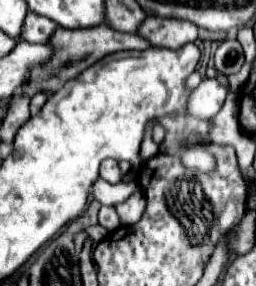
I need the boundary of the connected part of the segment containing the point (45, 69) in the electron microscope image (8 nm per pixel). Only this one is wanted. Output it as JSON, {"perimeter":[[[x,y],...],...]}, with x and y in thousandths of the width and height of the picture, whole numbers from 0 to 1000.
{"perimeter":[[[371,87],[363,101],[293,101],[293,108],[270,108],[270,101],[223,101],[215,122],[199,129],[199,150],[215,157],[223,185],[207,192],[207,206],[168,227],[168,234],[137,234],[113,262],[113,283],[98,290],[98,304],[82,311],[90,325],[113,325],[129,332],[137,318],[160,318],[160,311],[191,311],[199,325],[215,325],[254,283],[301,269],[324,241],[340,241],[348,227],[379,220],[387,206],[402,206],[410,192],[426,185],[457,185],[457,178],[496,178],[496,171],[535,171],[535,178],[559,178],[559,171],[582,171],[582,143],[559,136],[551,122],[527,122],[527,115],[473,115],[473,108],[449,108],[441,94],[426,87]]]}

